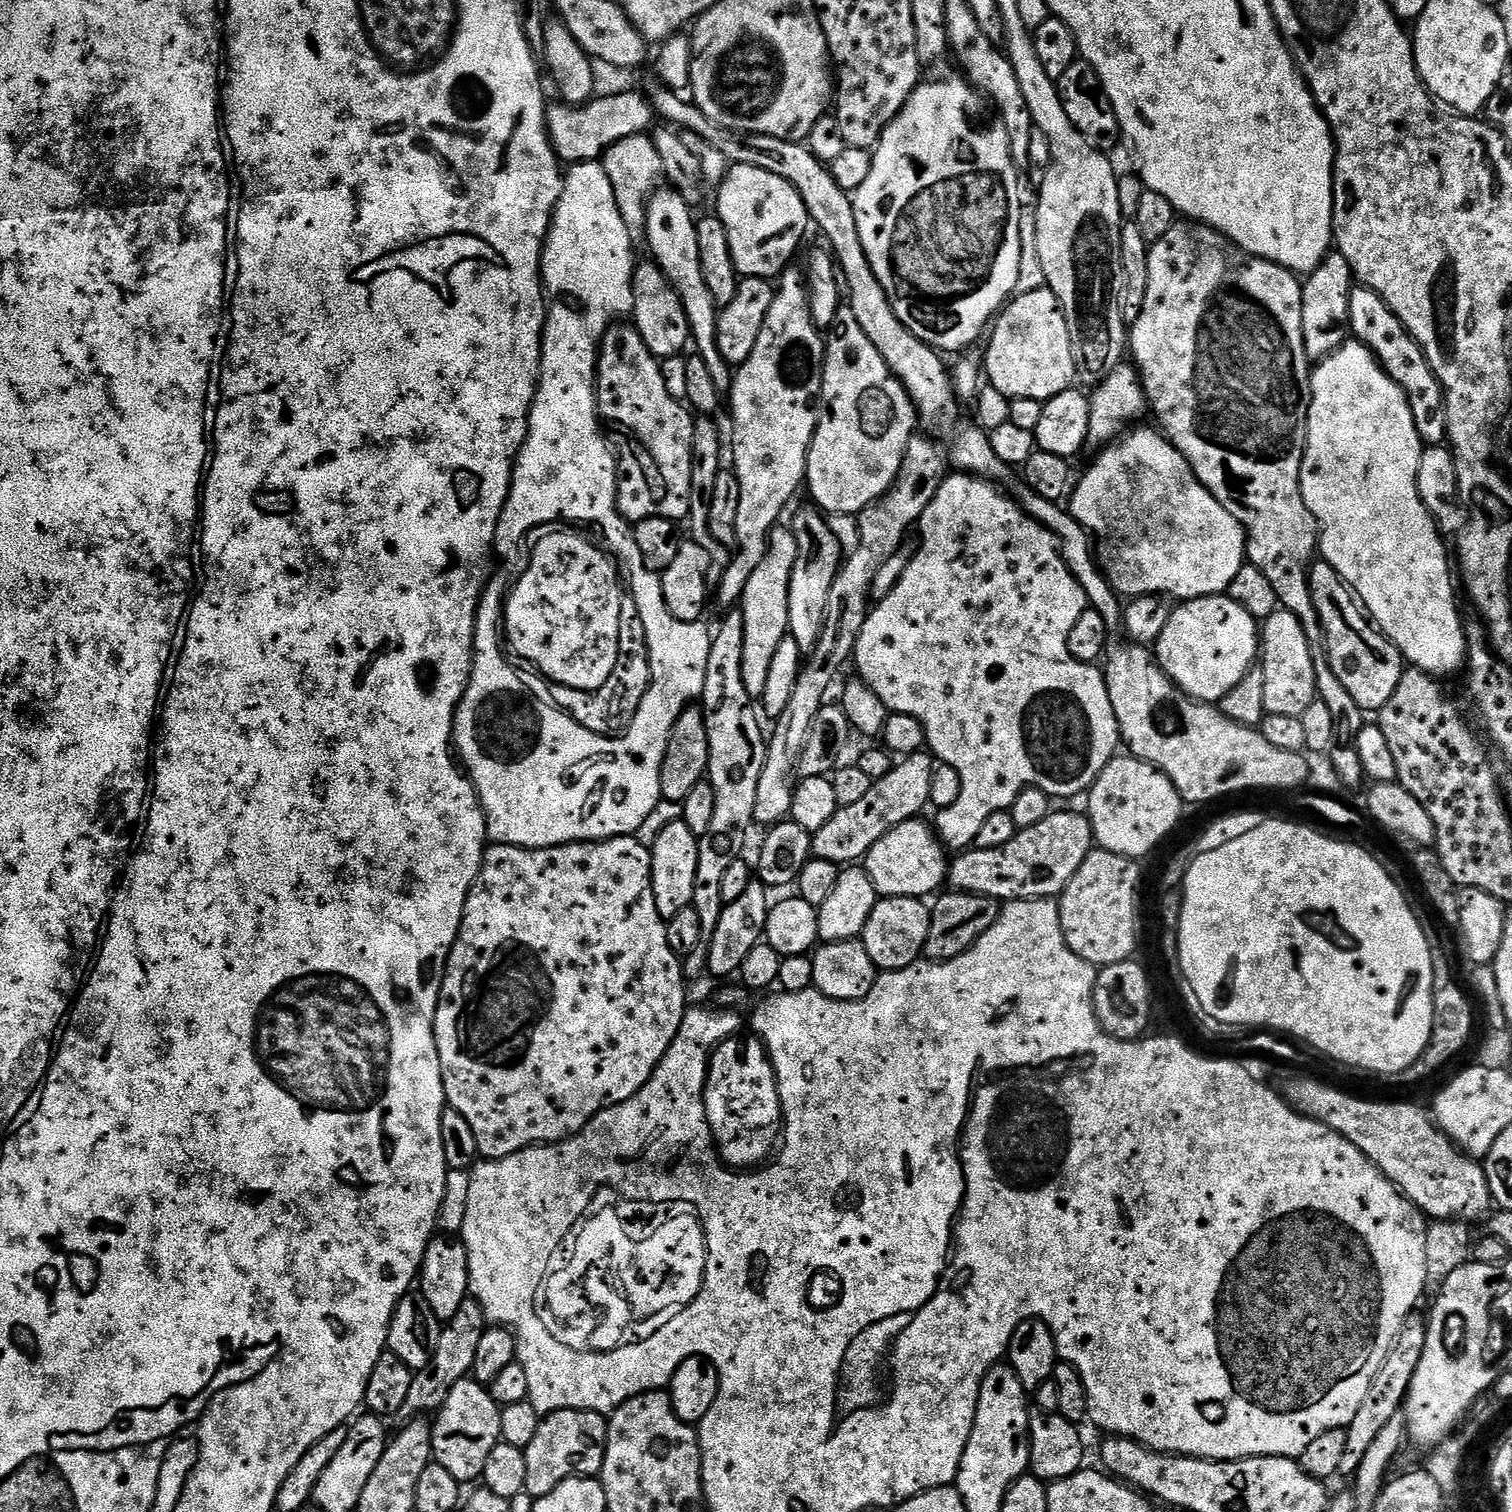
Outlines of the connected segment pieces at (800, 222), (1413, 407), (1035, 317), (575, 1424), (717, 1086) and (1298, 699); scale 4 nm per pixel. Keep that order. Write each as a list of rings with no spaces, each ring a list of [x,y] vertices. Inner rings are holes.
[[[738,164],[729,167],[717,192],[714,212],[726,226],[736,271],[741,277],[779,277],[793,263],[792,255],[799,250],[804,231],[810,228],[808,211],[798,190],[778,174]]]
[[[1356,286],[1350,294],[1348,326],[1351,335],[1374,353],[1380,361],[1380,367],[1404,391],[1410,414],[1414,414],[1414,426],[1421,440],[1429,448],[1441,447],[1448,439],[1444,391],[1430,362],[1426,362],[1426,354],[1422,354],[1418,342],[1404,329],[1398,314],[1394,314],[1394,310],[1390,310],[1390,306],[1386,306],[1386,302],[1382,302],[1382,298],[1374,294],[1374,290]]]
[[[1047,286],[1017,295],[995,317],[987,340],[988,354],[982,358],[987,383],[1009,401],[1030,398],[1043,402],[1073,387],[1077,379],[1064,311]]]
[[[562,1408],[559,1412],[549,1412],[543,1417],[538,1426],[538,1434],[534,1434],[534,1442],[524,1449],[526,1458],[526,1491],[532,1497],[545,1496],[566,1478],[575,1476],[599,1477],[604,1459],[606,1458],[606,1442],[608,1441],[608,1421],[601,1413],[583,1412]]]
[[[747,1035],[723,1039],[713,1049],[704,1086],[704,1112],[713,1143],[721,1161],[734,1170],[748,1170],[765,1163],[777,1147],[783,1125],[775,1068],[763,1041]]]
[[[1277,610],[1262,622],[1258,663],[1266,678],[1265,697],[1267,714],[1290,714],[1300,717],[1318,698],[1314,658],[1310,658],[1310,642],[1306,642],[1306,630],[1294,614]]]

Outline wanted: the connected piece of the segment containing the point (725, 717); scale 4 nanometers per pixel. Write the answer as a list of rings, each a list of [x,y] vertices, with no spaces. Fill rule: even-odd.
[[[732,610],[725,616],[728,617],[721,622],[720,629],[715,629],[712,637],[702,697],[706,730],[710,738],[706,780],[714,790],[714,818],[710,818],[710,830],[706,830],[706,834],[699,837],[698,874],[694,874],[694,898],[690,906],[698,910],[702,938],[698,950],[687,956],[682,964],[685,977],[689,981],[705,975],[708,967],[708,943],[725,906],[722,898],[722,878],[726,870],[730,870],[730,866],[734,866],[734,862],[745,855],[744,839],[747,838],[748,831],[754,828],[754,798],[758,795],[758,778],[762,778],[762,766],[768,753],[766,732],[760,729],[761,717],[758,715],[757,705],[754,698],[746,694],[746,686],[742,686],[744,613]]]

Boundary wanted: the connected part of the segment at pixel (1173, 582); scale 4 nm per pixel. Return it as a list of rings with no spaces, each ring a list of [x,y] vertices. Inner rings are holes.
[[[1133,427],[1111,446],[1105,447],[1101,451],[1104,453],[1085,470],[1084,477],[1075,481],[1070,497],[1072,517],[1094,537],[1094,552],[1104,573],[1104,579],[1112,583],[1112,589],[1121,598],[1158,596],[1172,602],[1183,602],[1227,593],[1230,582],[1234,582],[1238,570],[1242,570],[1246,563],[1246,533],[1243,526],[1238,522],[1238,518],[1234,518],[1234,514],[1230,514],[1230,510],[1226,510],[1226,506],[1222,506],[1222,502],[1218,502],[1218,498],[1214,498],[1214,494],[1210,494],[1210,490],[1206,490],[1206,486],[1202,486],[1202,482],[1198,482],[1190,462],[1186,462],[1186,458],[1168,441],[1167,436],[1155,427],[1140,427]]]

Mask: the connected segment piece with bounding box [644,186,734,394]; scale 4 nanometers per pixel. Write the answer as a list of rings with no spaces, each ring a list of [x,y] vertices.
[[[671,186],[657,187],[652,197],[648,199],[646,210],[646,226],[644,227],[644,240],[652,251],[651,259],[666,274],[670,286],[678,294],[682,302],[682,310],[686,310],[688,325],[692,331],[690,340],[695,351],[706,362],[714,386],[721,394],[731,393],[733,365],[722,358],[722,350],[718,346],[716,337],[716,318],[718,309],[710,289],[706,286],[706,277],[702,275],[702,258],[698,255],[698,230],[696,229],[697,217],[692,216],[693,205],[687,204],[682,194]]]

